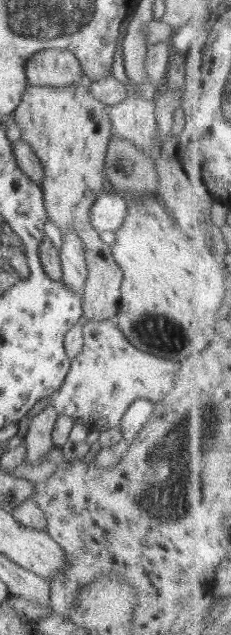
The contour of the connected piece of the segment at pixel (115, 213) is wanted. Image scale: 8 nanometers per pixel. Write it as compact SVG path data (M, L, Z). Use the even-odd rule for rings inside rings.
M111 190L100 193L91 207L91 224L96 227L110 225L112 219L118 219L122 223L126 217L128 203L118 193Z

